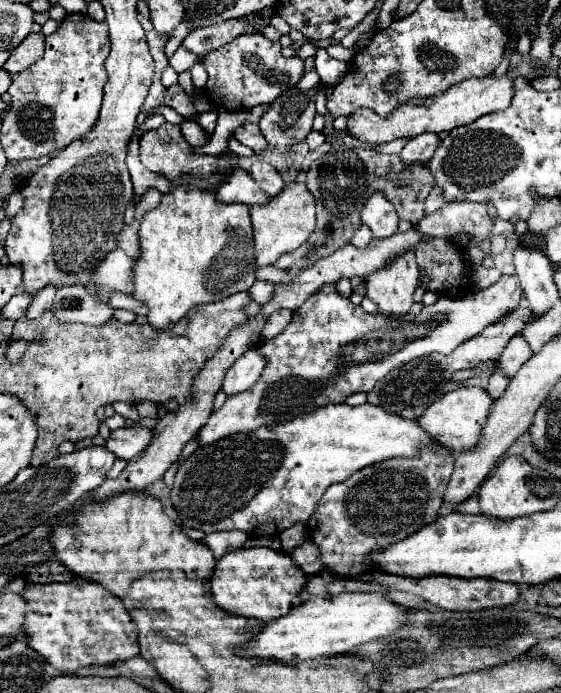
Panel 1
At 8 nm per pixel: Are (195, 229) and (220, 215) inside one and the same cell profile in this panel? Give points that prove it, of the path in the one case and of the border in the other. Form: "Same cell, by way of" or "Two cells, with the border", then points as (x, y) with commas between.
Same cell, by way of (195, 237), (203, 235)

